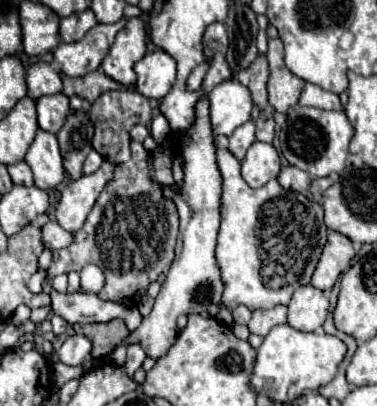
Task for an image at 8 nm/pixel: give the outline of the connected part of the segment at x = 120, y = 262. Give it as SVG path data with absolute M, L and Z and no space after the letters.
M131 142L131 160L115 166L113 180L103 188L97 204L89 212L85 226L75 234L67 248L53 252L53 262L43 284L69 270L81 272L87 264L97 264L105 272L105 288L99 298L137 306L147 292L147 286L159 274L167 274L175 258L175 242L179 234L179 216L173 202L165 200L161 186L151 180L149 152L139 142Z

